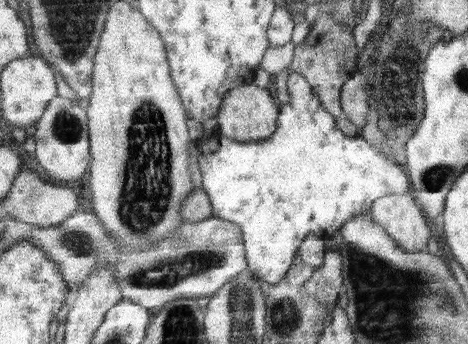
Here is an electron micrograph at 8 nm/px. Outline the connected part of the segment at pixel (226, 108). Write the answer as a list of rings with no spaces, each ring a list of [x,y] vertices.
[[[253,84],[243,85],[234,88],[225,95],[220,113],[217,116],[217,129],[219,134],[224,134],[237,142],[257,142],[268,139],[278,127],[278,116],[280,115],[281,104],[275,99],[273,94],[269,94],[271,90],[266,86],[253,86]]]

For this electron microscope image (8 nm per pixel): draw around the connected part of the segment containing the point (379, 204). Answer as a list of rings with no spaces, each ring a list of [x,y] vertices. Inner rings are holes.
[[[412,195],[377,199],[370,214],[407,252],[427,251],[435,226]]]

